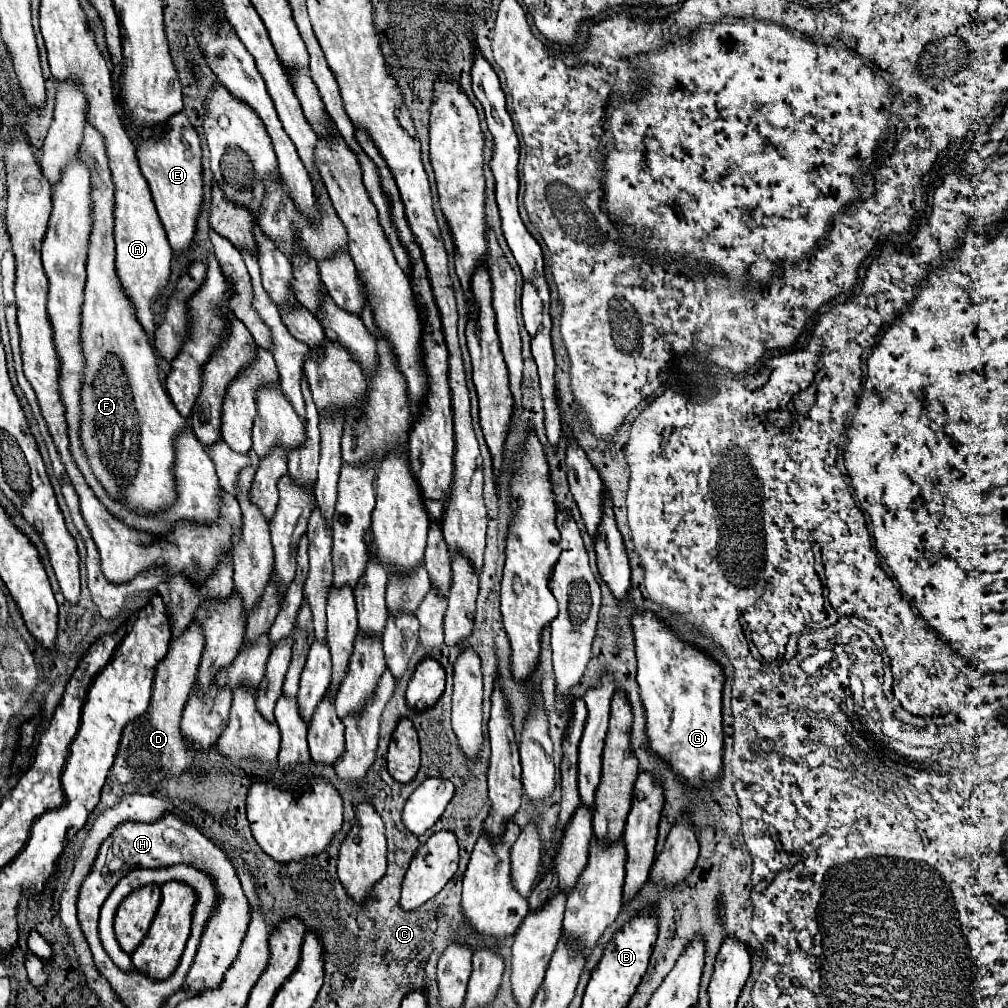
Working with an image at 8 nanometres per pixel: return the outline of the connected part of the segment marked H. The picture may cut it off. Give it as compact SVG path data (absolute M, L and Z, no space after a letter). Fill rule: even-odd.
M165 813L155 823L137 823L137 821L125 821L115 827L115 831L101 843L101 849L97 853L97 859L81 883L79 899L77 899L77 915L81 929L89 941L95 965L109 965L109 955L101 945L97 921L99 921L99 909L107 895L113 891L117 881L123 877L123 871L135 869L135 867L147 867L147 869L159 869L159 867L171 867L177 863L189 863L197 867L199 871L215 877L215 889L219 895L219 907L215 911L215 917L231 917L231 963L237 957L237 951L243 943L247 925L249 925L249 901L241 889L241 883L237 879L237 873L231 865L231 861L225 857L225 853L215 847L195 825L187 823L183 817L175 813Z

